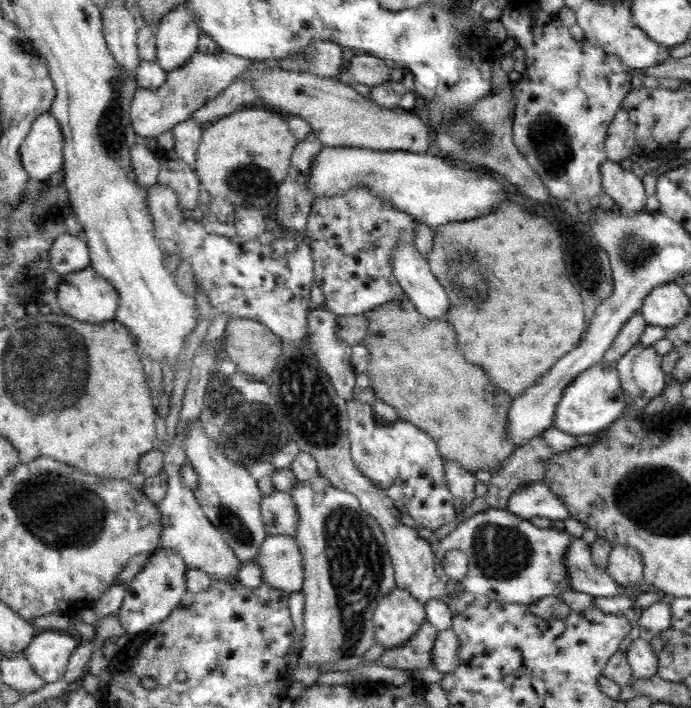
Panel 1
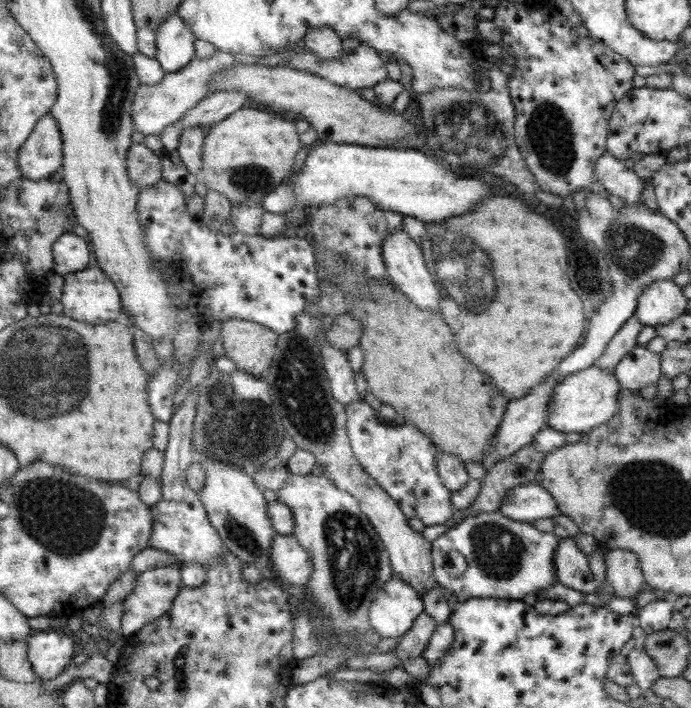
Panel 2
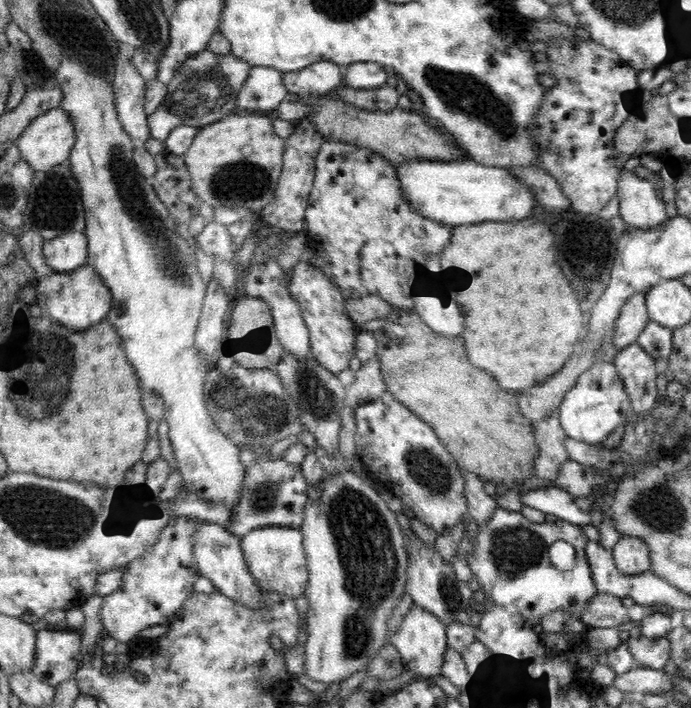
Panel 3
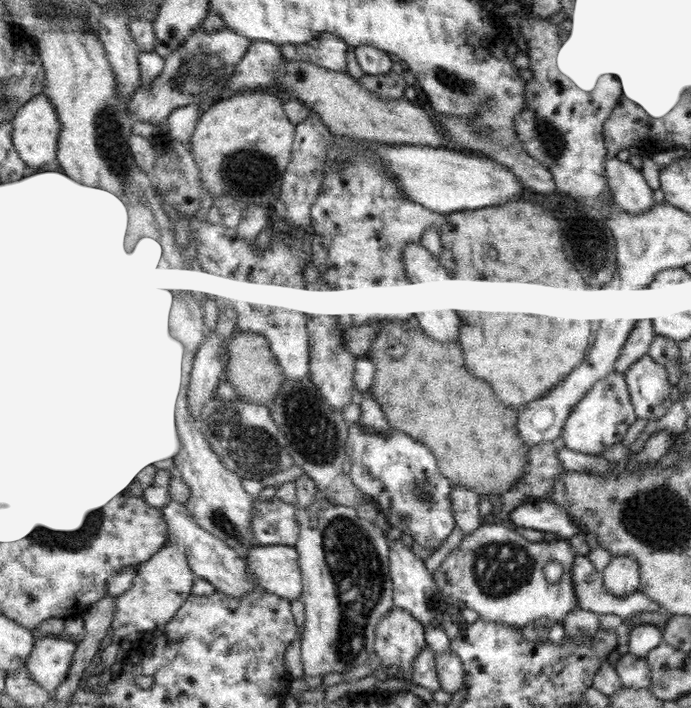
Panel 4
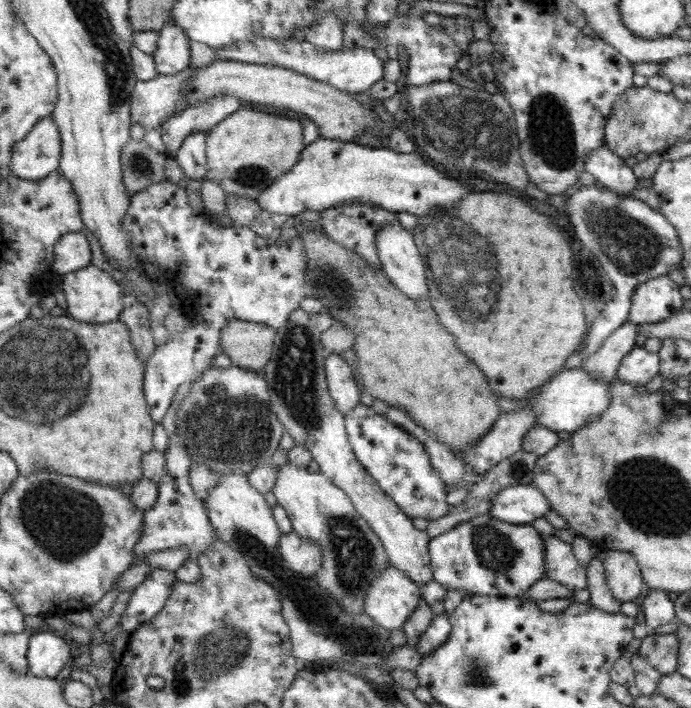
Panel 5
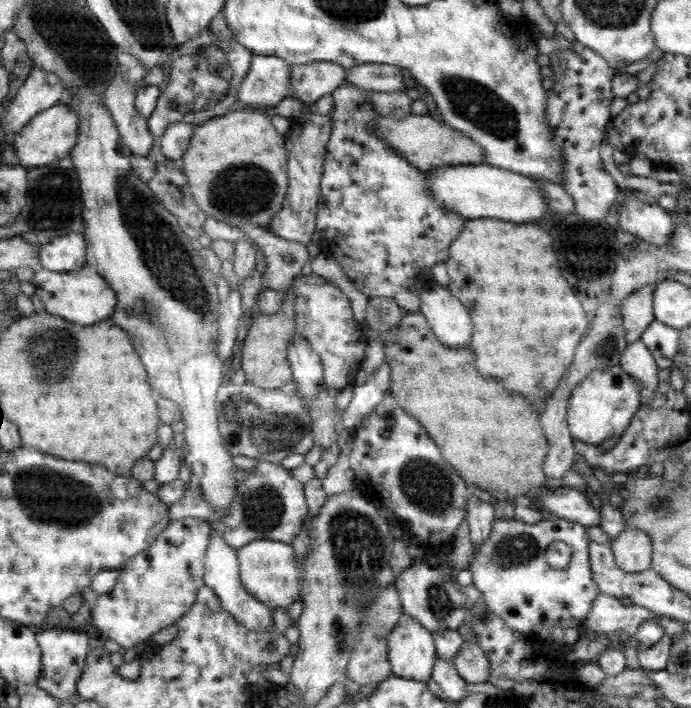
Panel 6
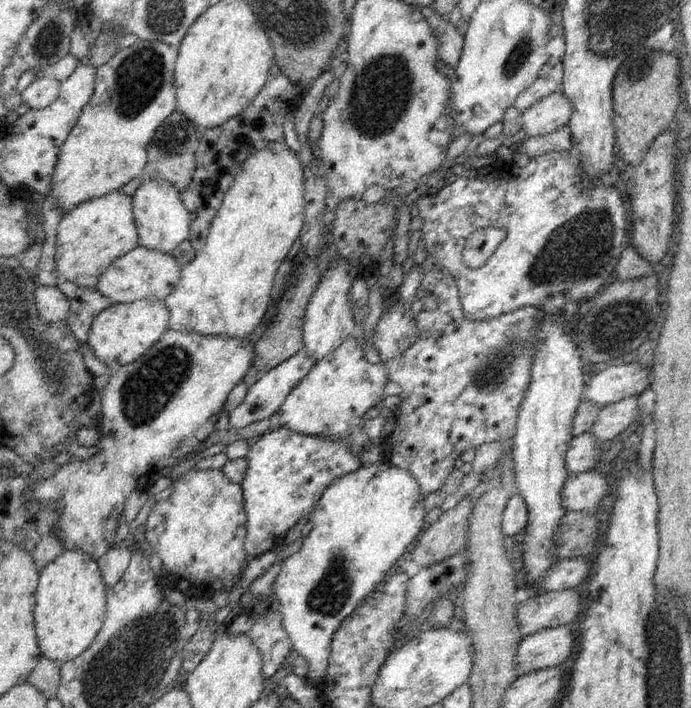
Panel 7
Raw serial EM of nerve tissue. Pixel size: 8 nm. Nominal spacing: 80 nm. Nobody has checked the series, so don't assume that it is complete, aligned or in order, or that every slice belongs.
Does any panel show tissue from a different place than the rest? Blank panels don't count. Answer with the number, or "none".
7

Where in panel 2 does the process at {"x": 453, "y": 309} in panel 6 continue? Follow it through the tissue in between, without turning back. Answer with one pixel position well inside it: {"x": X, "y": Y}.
{"x": 404, "y": 258}

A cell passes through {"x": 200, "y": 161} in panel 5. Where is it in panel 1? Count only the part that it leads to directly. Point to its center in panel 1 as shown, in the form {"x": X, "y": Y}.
{"x": 189, "y": 135}

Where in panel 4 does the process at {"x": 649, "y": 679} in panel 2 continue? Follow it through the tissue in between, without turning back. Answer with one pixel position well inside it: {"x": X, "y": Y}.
{"x": 633, "y": 670}

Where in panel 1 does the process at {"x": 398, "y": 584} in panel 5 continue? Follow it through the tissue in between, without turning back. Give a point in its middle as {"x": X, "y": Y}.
{"x": 400, "y": 616}

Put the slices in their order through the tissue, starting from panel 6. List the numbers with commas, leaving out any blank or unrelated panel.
6, 3, 4, 1, 2, 5

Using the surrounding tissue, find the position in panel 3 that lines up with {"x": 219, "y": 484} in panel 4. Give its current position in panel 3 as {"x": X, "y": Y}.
{"x": 218, "y": 460}

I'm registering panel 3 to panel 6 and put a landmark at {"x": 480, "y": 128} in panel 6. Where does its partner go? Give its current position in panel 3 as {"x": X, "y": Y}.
{"x": 476, "y": 126}

